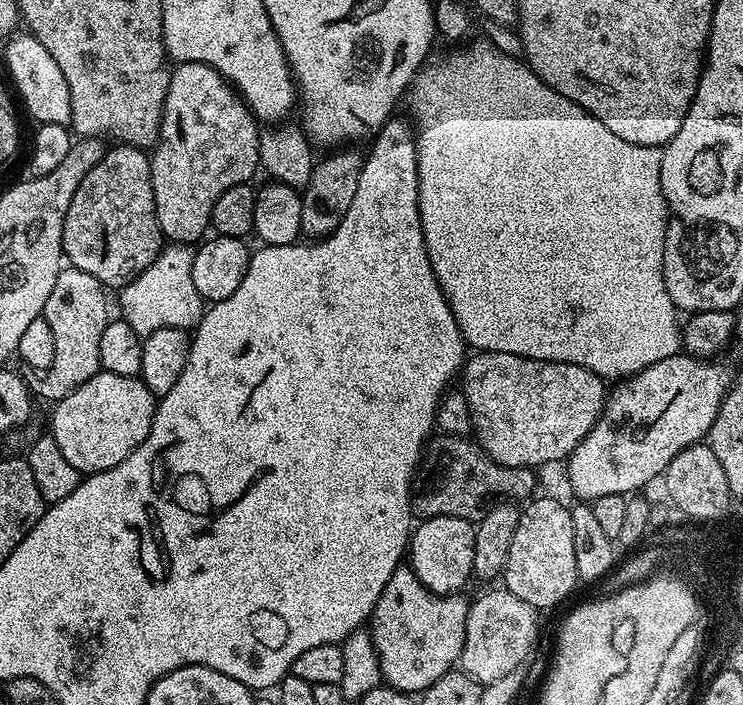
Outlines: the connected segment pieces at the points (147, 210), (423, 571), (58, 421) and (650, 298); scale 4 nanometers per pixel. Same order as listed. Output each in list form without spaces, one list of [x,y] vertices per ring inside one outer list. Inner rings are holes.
[[[128,144],[112,146],[105,151],[98,166],[82,178],[82,186],[78,186],[70,198],[70,210],[66,210],[66,222],[62,226],[62,246],[64,260],[71,267],[94,274],[108,290],[125,288],[146,270],[146,266],[155,262],[162,251],[162,237],[154,206],[152,162],[147,151],[131,148]]]
[[[435,516],[429,520],[421,519],[415,525],[410,541],[410,567],[420,581],[434,594],[451,596],[461,591],[460,587],[467,582],[468,576],[473,575],[474,566],[474,538],[476,537],[476,524],[470,520],[454,518],[453,516]]]
[[[101,370],[90,382],[82,382],[74,394],[66,394],[66,398],[55,401],[50,434],[54,442],[58,442],[66,462],[81,474],[110,470],[150,434],[157,403],[157,397],[143,380]]]
[[[472,44],[469,48],[464,48],[461,52],[452,52],[445,60],[433,59],[425,63],[424,67],[416,74],[416,79],[410,85],[410,91],[406,96],[406,104],[412,107],[411,123],[414,125],[416,133],[416,153],[418,154],[418,202],[420,203],[420,221],[422,222],[422,234],[426,238],[426,254],[430,254],[430,266],[442,286],[445,298],[448,299],[450,310],[458,322],[458,326],[464,334],[465,341],[469,345],[473,344],[473,349],[482,352],[501,352],[502,354],[518,354],[525,358],[535,360],[549,360],[550,362],[562,362],[563,364],[573,364],[588,368],[596,372],[601,378],[607,378],[612,382],[619,382],[629,376],[636,375],[637,372],[646,370],[654,362],[662,358],[670,358],[677,355],[682,348],[682,320],[678,315],[678,309],[670,298],[666,290],[664,281],[664,247],[666,246],[666,234],[668,233],[668,221],[670,213],[668,203],[662,194],[662,151],[660,148],[650,146],[638,146],[634,142],[626,142],[618,138],[607,126],[602,126],[598,118],[594,118],[585,108],[579,108],[570,98],[558,94],[546,82],[542,82],[533,68],[528,67],[523,59],[515,60],[512,56],[507,56],[504,52],[499,52],[492,44]]]

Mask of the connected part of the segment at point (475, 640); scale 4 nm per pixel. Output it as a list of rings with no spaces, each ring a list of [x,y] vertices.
[[[497,586],[482,593],[468,605],[466,642],[459,667],[466,675],[473,676],[481,686],[505,677],[510,670],[523,665],[531,654],[536,644],[536,616],[537,609],[532,608],[530,602],[522,602],[522,598],[510,594],[506,587]]]

